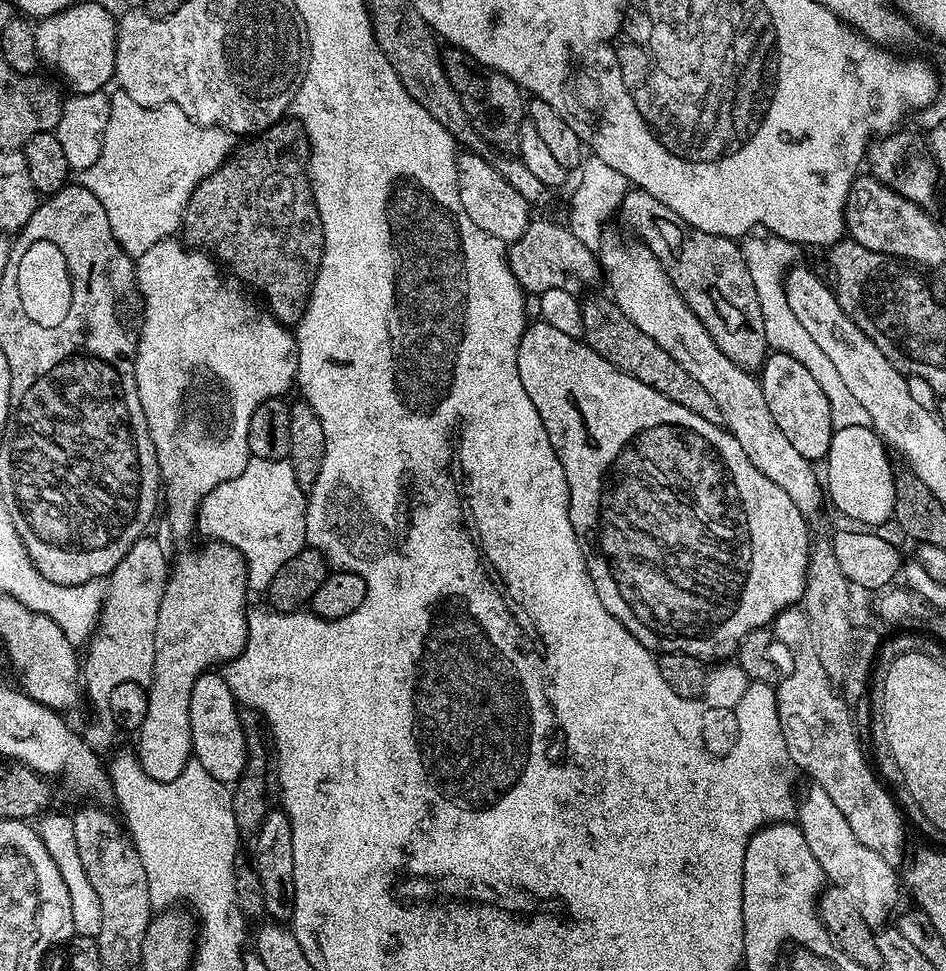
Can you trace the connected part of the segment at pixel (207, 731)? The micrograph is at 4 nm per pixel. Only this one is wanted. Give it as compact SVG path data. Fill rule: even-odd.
M209 670L201 674L190 690L190 730L192 731L192 752L194 759L202 762L210 778L229 786L235 785L242 774L248 757L246 738L240 721L241 709L236 703L236 694L219 671Z

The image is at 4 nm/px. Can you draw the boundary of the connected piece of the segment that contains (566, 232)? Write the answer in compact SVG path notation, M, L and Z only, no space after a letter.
M533 219L520 238L511 241L506 255L514 278L525 293L542 293L555 288L572 288L601 279L597 253L578 242L568 226L552 220Z

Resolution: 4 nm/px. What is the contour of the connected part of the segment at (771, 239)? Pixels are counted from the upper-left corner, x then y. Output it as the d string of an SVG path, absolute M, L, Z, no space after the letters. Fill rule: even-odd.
M771 234L756 235L749 235L743 241L742 247L746 266L750 266L750 278L754 278L754 290L758 294L758 302L762 306L762 318L771 351L790 354L790 358L798 358L798 362L802 362L802 366L810 370L818 386L822 386L822 394L826 394L830 402L833 429L842 426L871 425L872 419L870 414L866 414L866 406L862 406L862 402L858 402L858 398L854 398L852 391L842 383L834 362L830 362L830 357L819 348L818 342L814 342L814 338L810 338L810 333L802 326L802 322L798 322L798 318L794 316L794 310L790 310L788 295L784 292L784 282L786 273L797 263L797 245Z

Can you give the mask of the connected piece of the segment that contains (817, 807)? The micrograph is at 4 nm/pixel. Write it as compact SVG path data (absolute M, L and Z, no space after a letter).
M815 786L809 789L804 797L799 797L795 815L800 832L806 838L806 846L810 846L814 858L818 858L818 866L822 866L827 883L833 888L846 890L846 894L850 894L854 902L858 902L858 911L871 928L884 928L893 919L892 911L900 900L902 880L897 869L889 865L881 855L858 842L858 837L850 830L845 815L834 806L826 790Z

